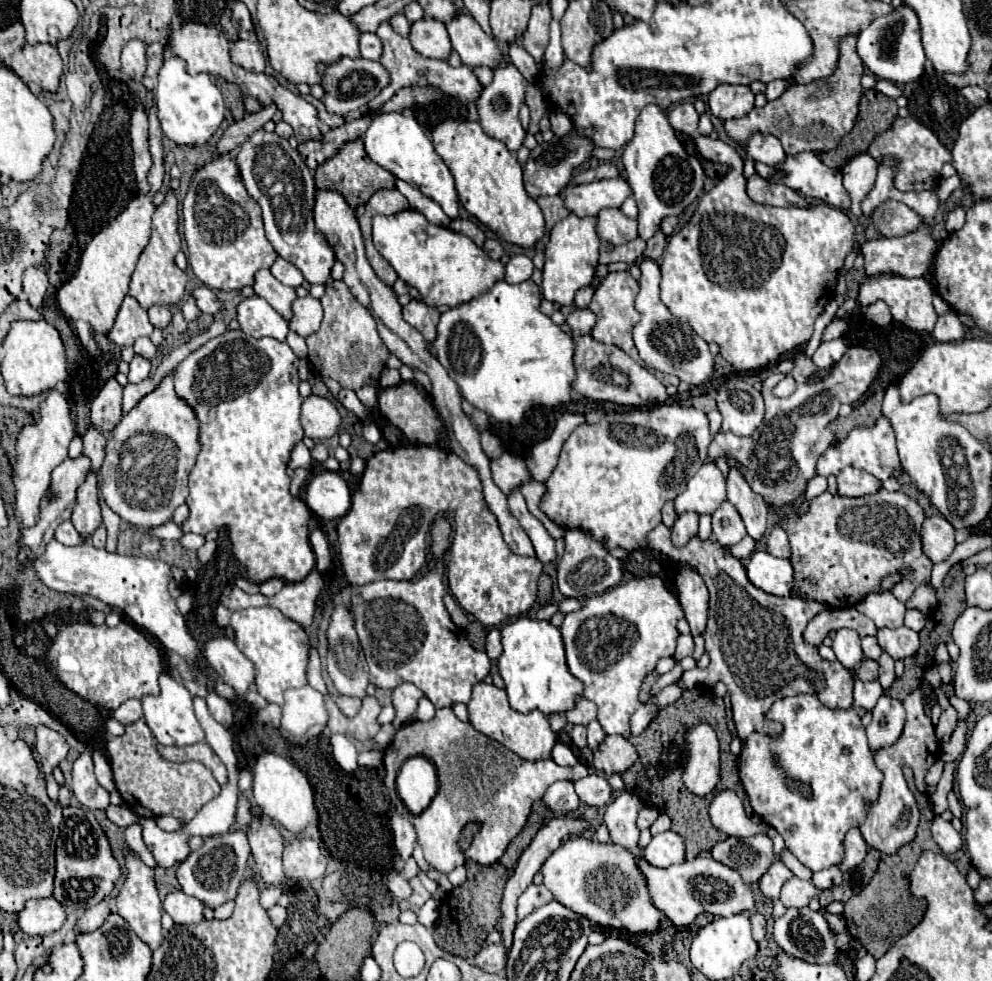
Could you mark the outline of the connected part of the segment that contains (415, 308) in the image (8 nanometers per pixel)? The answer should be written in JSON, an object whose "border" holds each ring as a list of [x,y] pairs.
{"border":[[[410,300],[402,308],[402,318],[410,326],[414,326],[428,342],[436,340],[436,326],[438,326],[438,320],[440,320],[438,308],[430,308],[420,300]]]}

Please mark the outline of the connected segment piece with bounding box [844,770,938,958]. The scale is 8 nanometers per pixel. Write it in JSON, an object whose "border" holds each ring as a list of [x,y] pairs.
{"border":[[[906,770],[906,782],[910,784],[910,790],[914,792],[914,798],[918,800],[918,808],[920,808],[920,826],[918,826],[916,840],[910,842],[906,848],[900,848],[894,856],[882,856],[878,872],[874,874],[874,880],[870,880],[870,884],[858,896],[852,896],[844,904],[844,908],[846,908],[844,920],[846,920],[846,926],[852,934],[852,938],[860,940],[864,944],[866,952],[872,954],[874,958],[882,958],[902,936],[906,936],[912,928],[916,928],[920,924],[920,920],[926,912],[926,902],[922,898],[914,898],[914,894],[910,894],[908,876],[922,852],[926,852],[926,850],[938,852],[938,846],[934,844],[932,834],[930,834],[930,824],[934,820],[930,798],[928,798],[928,794],[918,792],[910,770]]]}

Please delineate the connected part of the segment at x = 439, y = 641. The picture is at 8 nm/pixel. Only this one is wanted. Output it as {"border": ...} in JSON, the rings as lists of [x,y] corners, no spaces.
{"border":[[[446,514],[438,516],[430,530],[430,564],[418,578],[402,582],[378,580],[366,586],[352,588],[352,614],[356,620],[354,628],[358,632],[366,662],[370,666],[370,682],[386,690],[394,690],[398,684],[410,682],[422,688],[422,692],[426,692],[428,700],[436,708],[452,708],[458,702],[468,704],[474,684],[482,682],[490,672],[490,658],[486,656],[486,652],[478,652],[470,646],[466,634],[460,628],[456,628],[456,624],[450,620],[450,614],[442,600],[448,592],[444,582],[444,556],[450,548],[450,536],[450,518]]]}

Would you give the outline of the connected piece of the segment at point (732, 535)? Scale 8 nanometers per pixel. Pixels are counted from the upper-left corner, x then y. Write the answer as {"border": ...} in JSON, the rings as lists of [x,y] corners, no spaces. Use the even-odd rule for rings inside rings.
{"border":[[[724,502],[712,514],[712,534],[714,534],[714,540],[722,548],[730,548],[746,536],[746,528],[742,524],[742,518],[738,516],[736,508],[730,502]]]}

